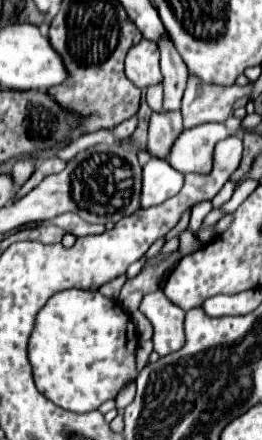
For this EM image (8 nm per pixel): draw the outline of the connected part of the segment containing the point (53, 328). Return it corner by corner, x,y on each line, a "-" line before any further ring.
65,289
53,295
37,313
27,349
39,393
73,413
95,411
137,377
137,329
129,313
99,291

